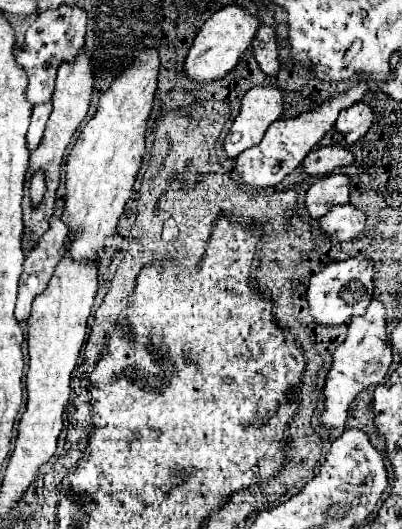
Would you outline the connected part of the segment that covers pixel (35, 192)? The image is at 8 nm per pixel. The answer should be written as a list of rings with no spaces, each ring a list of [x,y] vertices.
[[[34,173],[32,185],[30,185],[30,197],[32,197],[32,203],[40,203],[42,195],[44,195],[44,175],[42,175],[42,173]]]

